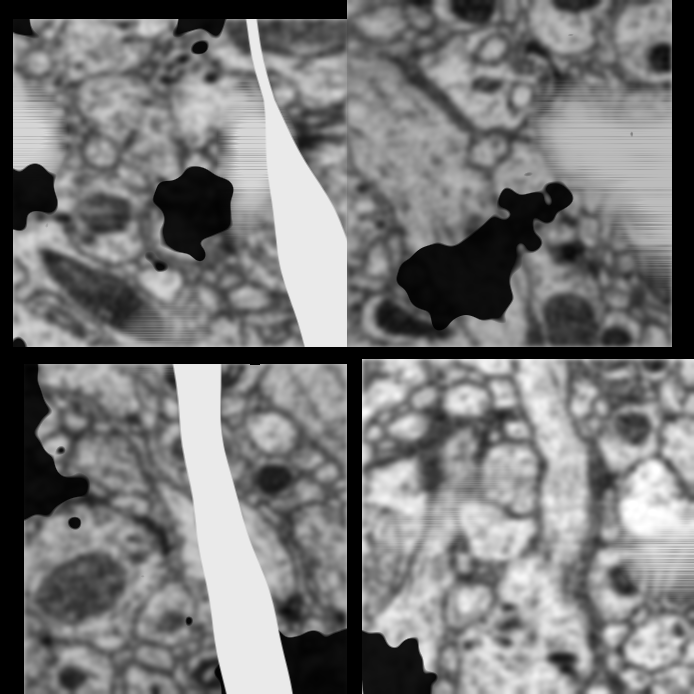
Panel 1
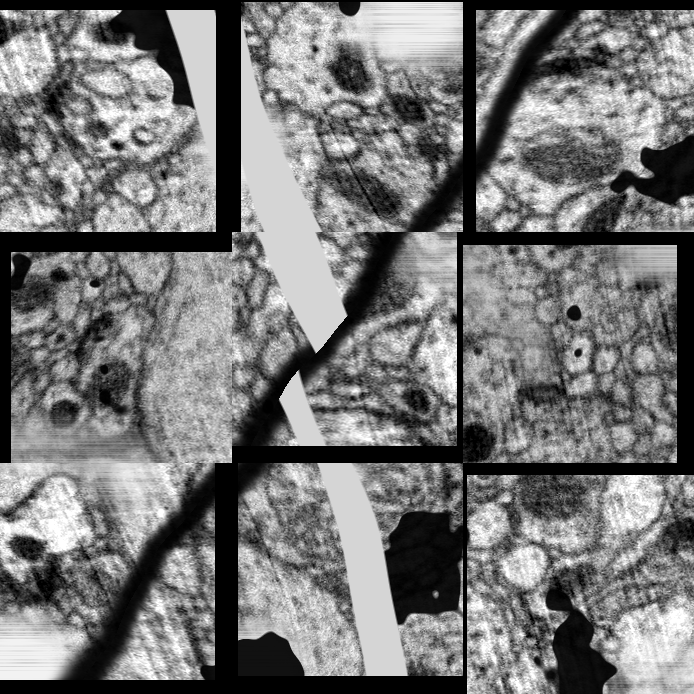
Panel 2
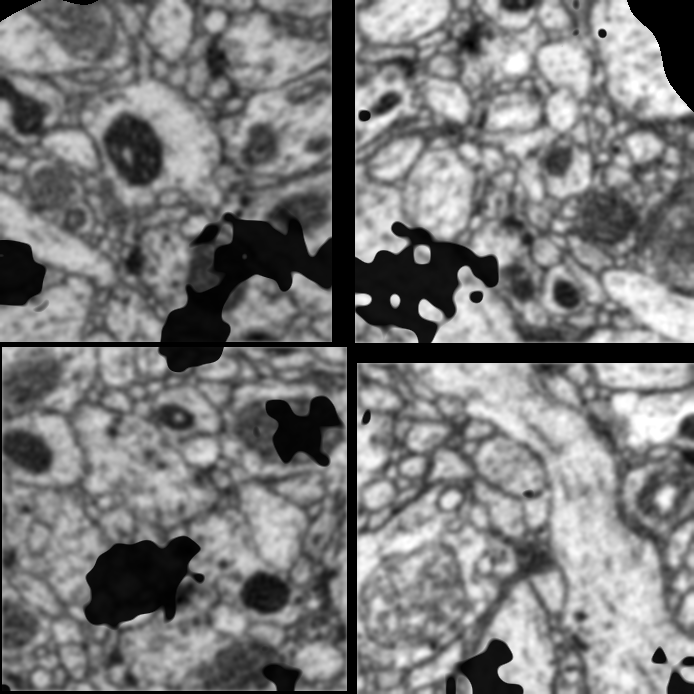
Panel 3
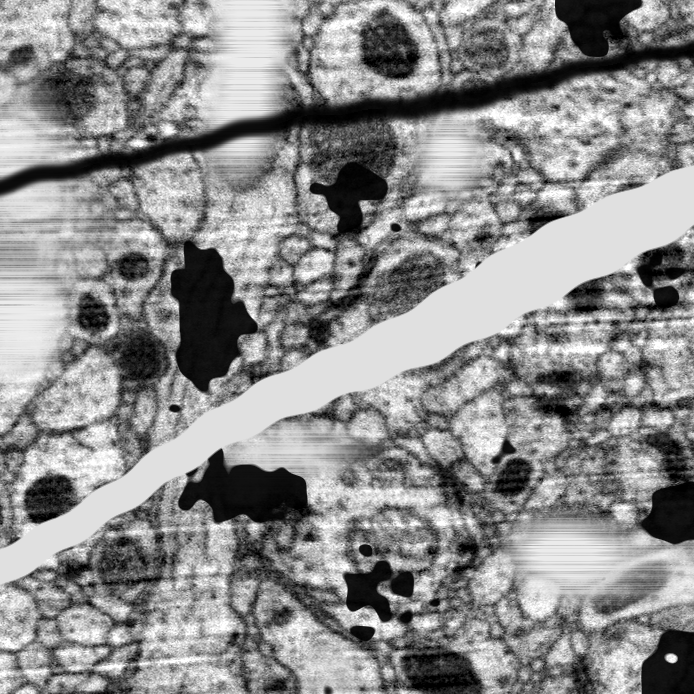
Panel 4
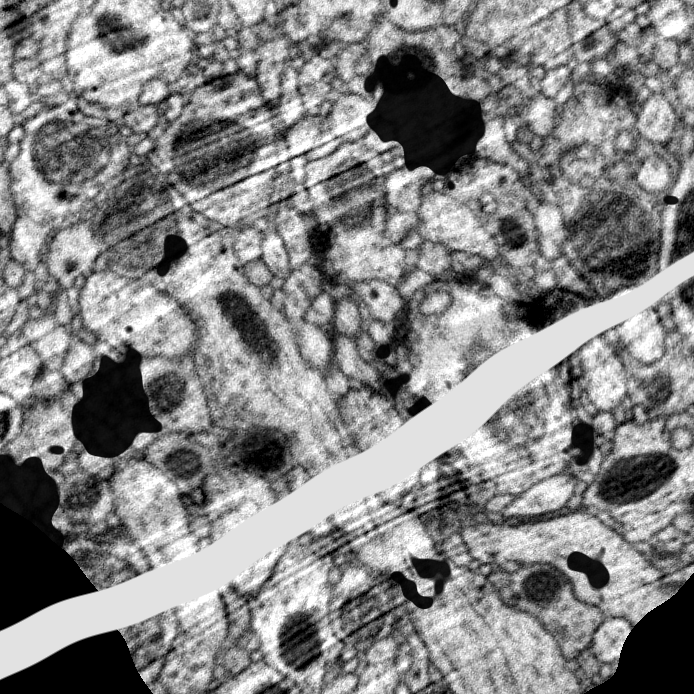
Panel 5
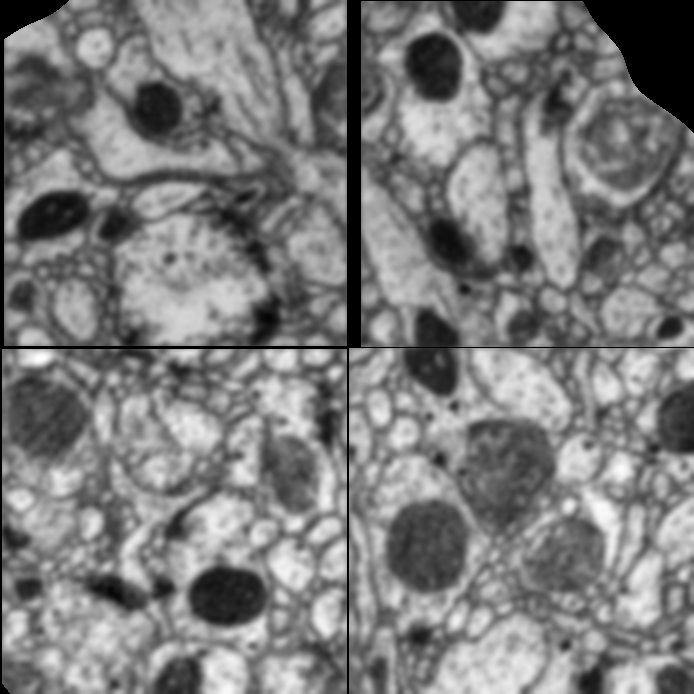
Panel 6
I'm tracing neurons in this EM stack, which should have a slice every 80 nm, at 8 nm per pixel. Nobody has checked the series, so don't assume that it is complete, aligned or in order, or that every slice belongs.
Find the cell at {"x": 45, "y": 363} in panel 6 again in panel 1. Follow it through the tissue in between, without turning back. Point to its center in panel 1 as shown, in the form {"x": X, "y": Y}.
{"x": 162, "y": 283}

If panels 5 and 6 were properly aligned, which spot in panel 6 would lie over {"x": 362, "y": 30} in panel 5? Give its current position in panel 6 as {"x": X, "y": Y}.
{"x": 268, "y": 648}

